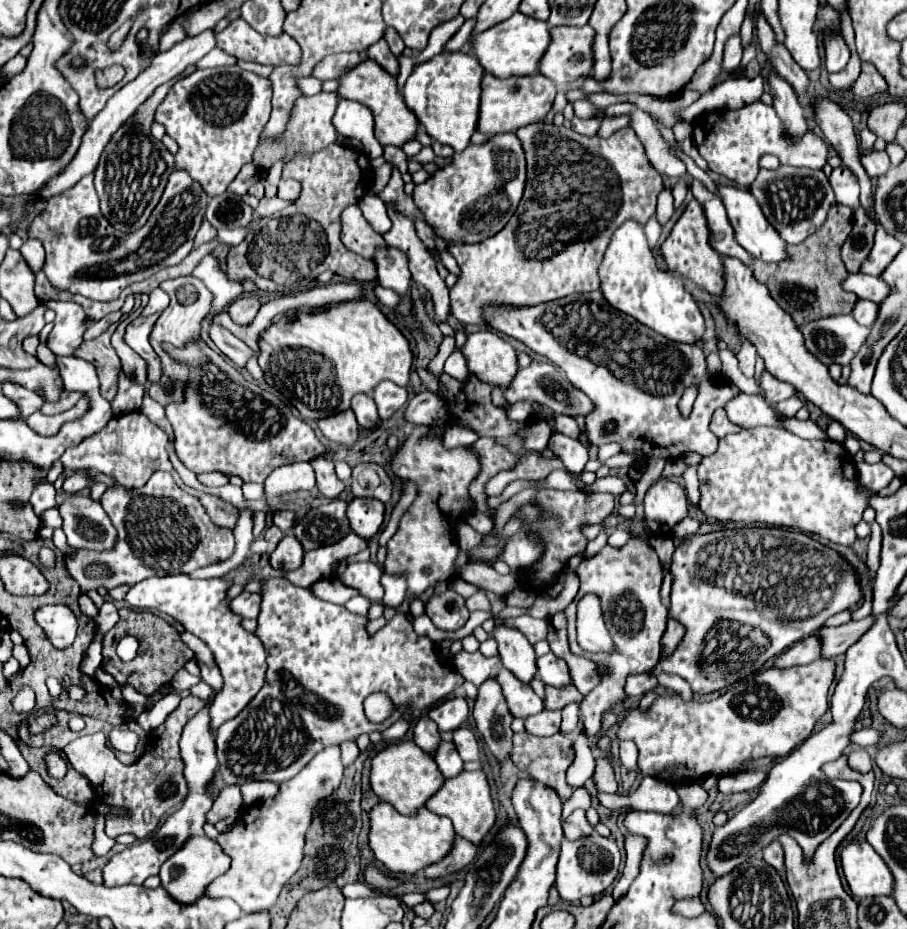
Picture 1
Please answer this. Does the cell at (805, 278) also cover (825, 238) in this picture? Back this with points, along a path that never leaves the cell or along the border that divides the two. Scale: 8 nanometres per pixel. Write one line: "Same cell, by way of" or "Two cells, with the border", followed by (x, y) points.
Same cell, by way of (823, 262)

